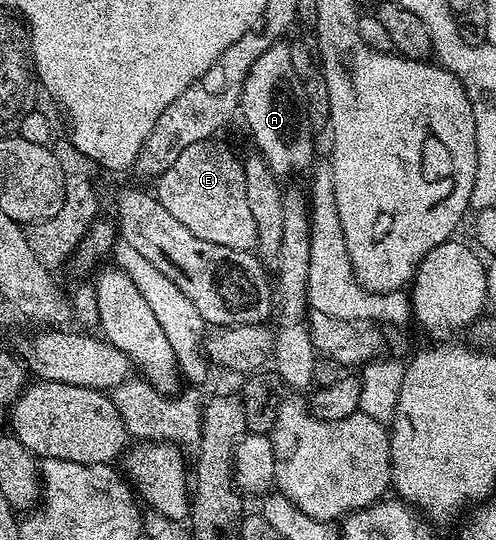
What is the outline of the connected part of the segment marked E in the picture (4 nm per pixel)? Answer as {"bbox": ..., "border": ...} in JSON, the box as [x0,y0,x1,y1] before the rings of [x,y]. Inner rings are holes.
{"bbox":[156,139,258,251],"border":[[[211,139],[184,147],[176,163],[157,178],[156,196],[192,235],[208,239],[208,243],[220,243],[220,247],[250,251],[258,240],[252,211],[248,211],[248,195],[244,192],[242,161],[228,146],[216,142]]]}

